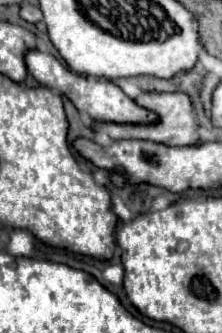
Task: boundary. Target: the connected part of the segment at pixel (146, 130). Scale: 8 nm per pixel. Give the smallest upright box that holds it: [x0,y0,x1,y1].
[92,93,198,145]

